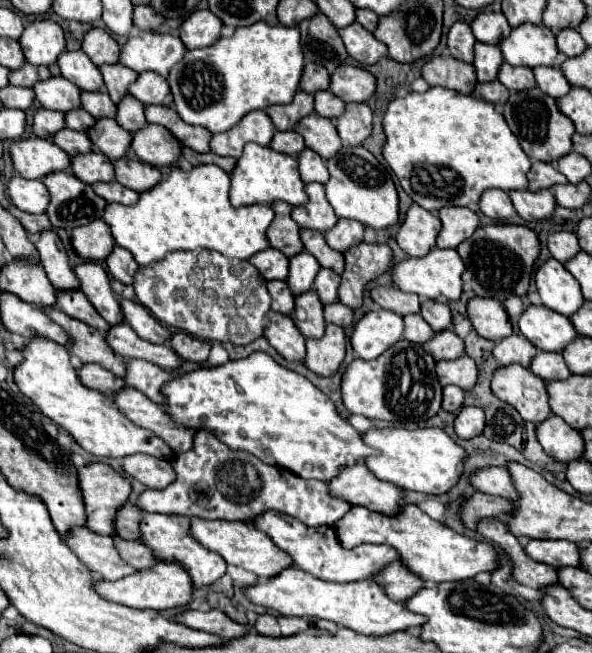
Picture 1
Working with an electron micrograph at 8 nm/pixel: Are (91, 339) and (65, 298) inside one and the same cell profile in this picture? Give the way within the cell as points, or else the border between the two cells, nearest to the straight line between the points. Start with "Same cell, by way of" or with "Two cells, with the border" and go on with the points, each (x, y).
Two cells, with the border (56, 306), (72, 319), (78, 319), (82, 323), (87, 323), (105, 336)

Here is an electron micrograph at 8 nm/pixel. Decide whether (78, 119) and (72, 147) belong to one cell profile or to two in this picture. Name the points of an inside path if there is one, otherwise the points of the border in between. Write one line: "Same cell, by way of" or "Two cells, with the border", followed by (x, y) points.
Two cells, with the border (65, 126), (68, 129), (73, 129), (74, 131), (87, 132)

